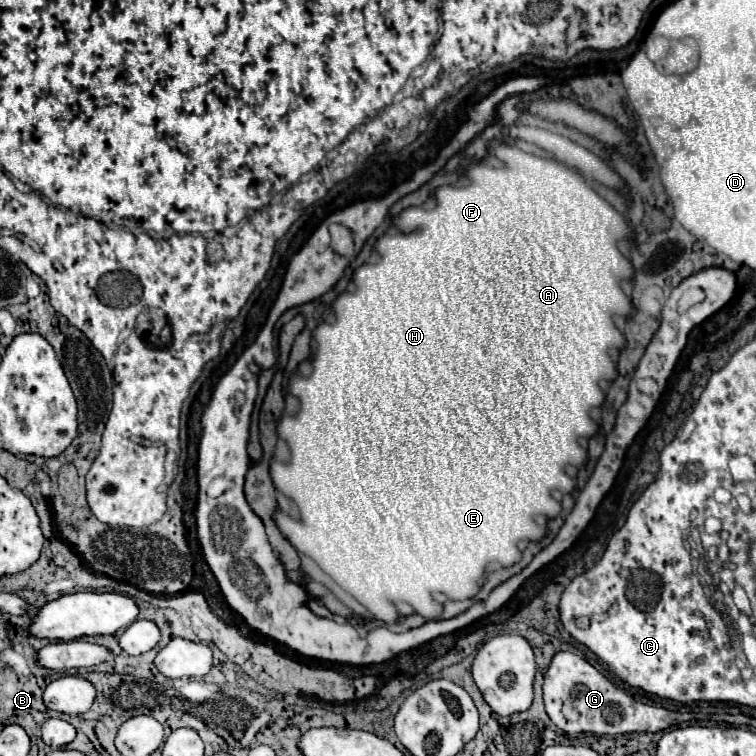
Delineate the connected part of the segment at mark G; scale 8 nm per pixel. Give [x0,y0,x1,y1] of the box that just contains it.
[543,651,686,739]

